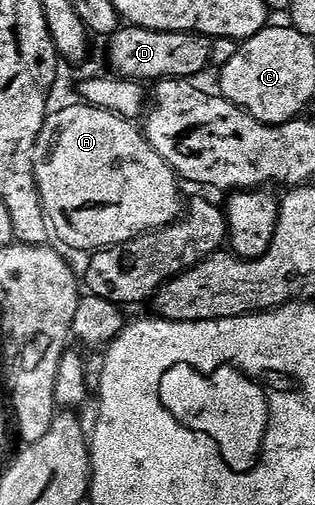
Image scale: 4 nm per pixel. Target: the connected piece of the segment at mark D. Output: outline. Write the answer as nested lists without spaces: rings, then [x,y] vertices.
[[[125,24],[123,27],[118,28],[112,36],[109,36],[106,43],[108,43],[108,61],[112,64],[111,72],[126,77],[129,81],[138,81],[141,83],[155,83],[169,79],[196,79],[196,76],[198,76],[204,68],[209,68],[212,60],[212,41],[209,40],[209,38],[203,37],[201,33],[167,33],[166,31],[150,31],[149,29],[138,27],[137,25]]]

